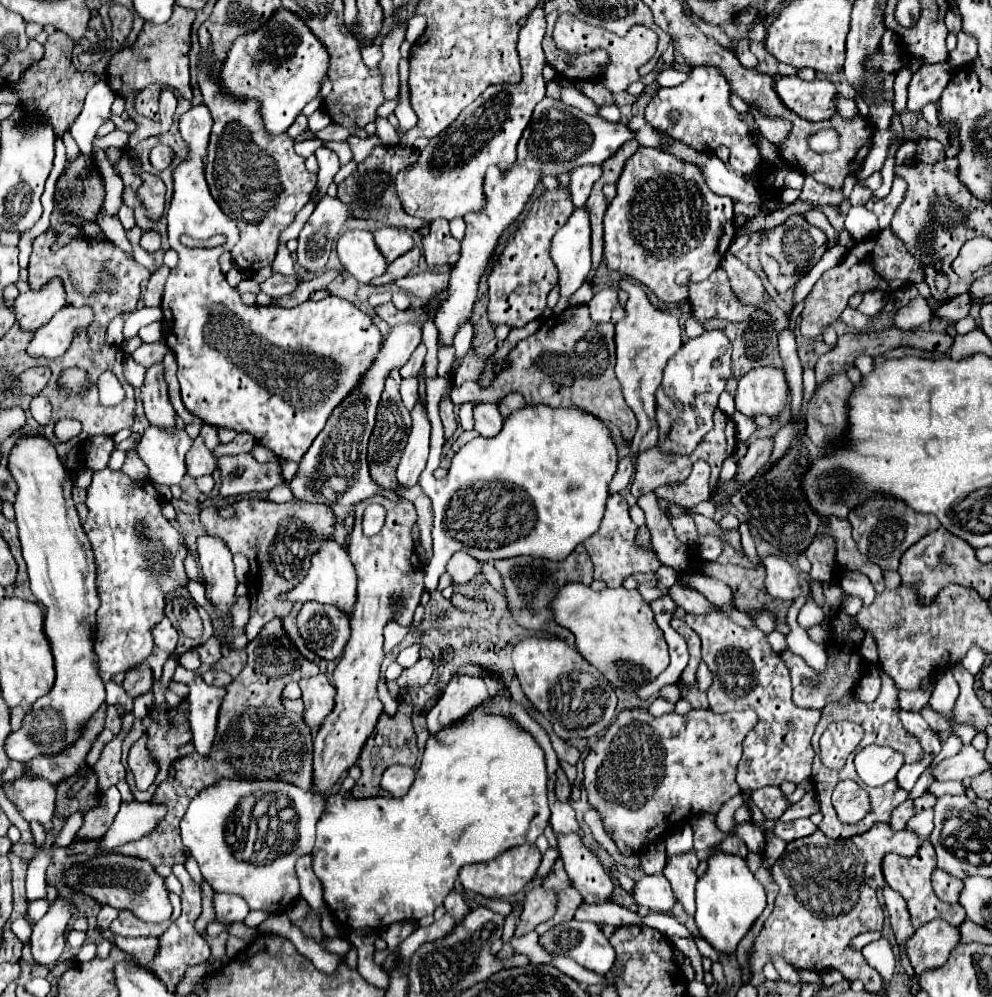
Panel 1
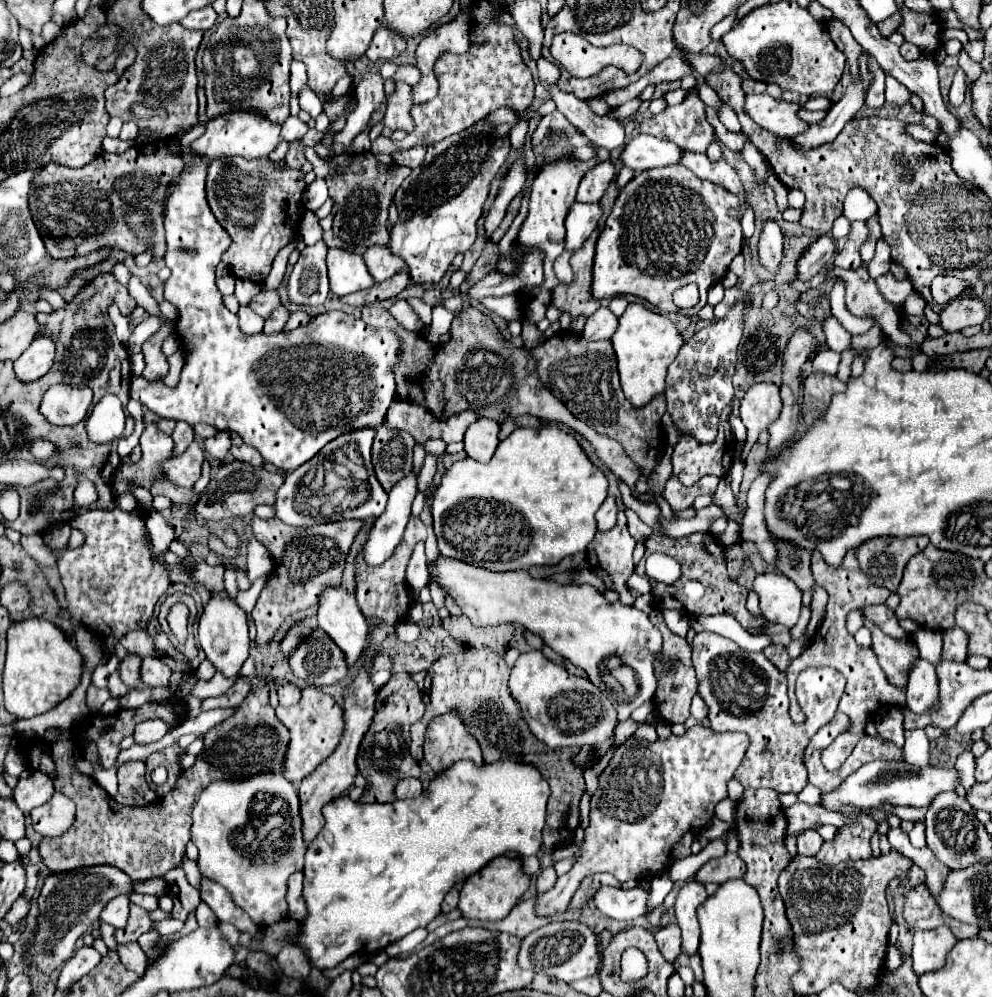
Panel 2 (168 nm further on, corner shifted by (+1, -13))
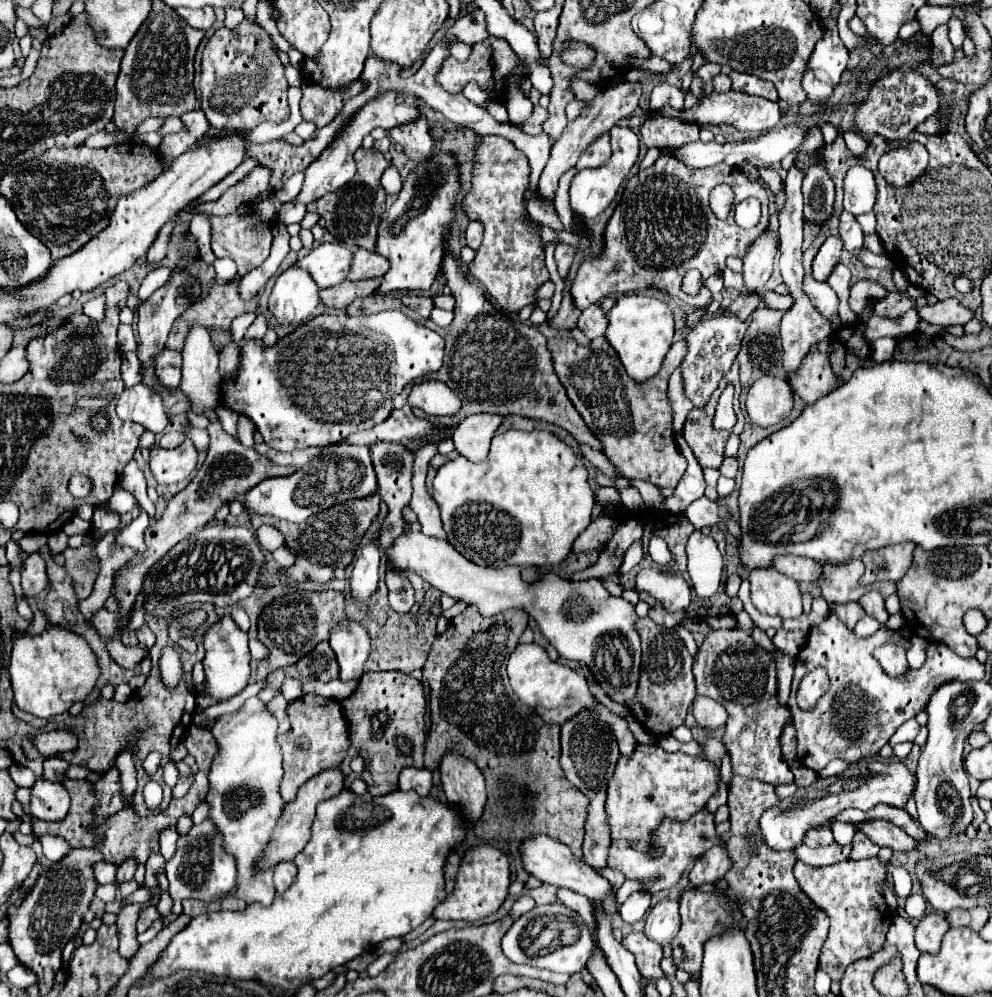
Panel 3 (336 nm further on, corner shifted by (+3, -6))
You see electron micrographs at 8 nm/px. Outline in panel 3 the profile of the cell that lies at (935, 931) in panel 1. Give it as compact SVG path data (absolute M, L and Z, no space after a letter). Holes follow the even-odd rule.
M929 913L917 923L915 943L921 953L937 953L943 935L949 931L949 923L943 913Z

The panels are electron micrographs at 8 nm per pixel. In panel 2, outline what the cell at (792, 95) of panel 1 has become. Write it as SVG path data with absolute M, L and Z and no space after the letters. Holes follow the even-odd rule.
M753 94L753 96L747 96L745 100L745 112L759 126L783 138L797 136L805 132L805 128L809 128L809 124L799 118L799 110L801 110L799 104L773 100L771 96L765 96L765 94Z

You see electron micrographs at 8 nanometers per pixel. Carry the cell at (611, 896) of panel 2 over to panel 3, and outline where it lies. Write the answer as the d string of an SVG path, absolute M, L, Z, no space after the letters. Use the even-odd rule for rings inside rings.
M535 835L535 837L525 837L525 841L521 841L519 845L519 855L523 861L523 869L537 877L541 883L549 883L555 887L567 887L573 889L585 897L589 897L595 903L601 903L603 897L611 891L611 885L607 879L603 879L593 867L589 867L583 859L577 859L571 849L567 849L567 845L553 841L547 835Z

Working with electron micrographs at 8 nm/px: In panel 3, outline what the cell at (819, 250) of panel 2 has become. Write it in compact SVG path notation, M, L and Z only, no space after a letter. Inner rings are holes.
M827 237L827 241L821 245L813 261L813 277L817 281L827 281L827 277L841 259L841 251L843 251L843 241L839 237Z

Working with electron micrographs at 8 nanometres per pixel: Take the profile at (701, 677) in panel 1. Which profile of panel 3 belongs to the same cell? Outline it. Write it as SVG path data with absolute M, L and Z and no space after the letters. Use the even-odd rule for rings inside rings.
M697 697L693 701L693 715L697 725L703 729L721 729L727 723L727 711L723 705L709 697Z

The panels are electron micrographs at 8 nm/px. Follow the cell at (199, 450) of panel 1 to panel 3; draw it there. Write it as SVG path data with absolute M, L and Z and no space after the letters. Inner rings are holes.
M185 439L179 447L169 449L169 451L155 445L151 449L149 467L151 467L159 485L179 483L195 471L195 467L197 467L197 449L189 439Z

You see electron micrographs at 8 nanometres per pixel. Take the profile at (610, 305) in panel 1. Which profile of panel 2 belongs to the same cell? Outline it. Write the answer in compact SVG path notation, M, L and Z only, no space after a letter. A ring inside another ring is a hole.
M601 306L593 316L587 318L587 324L583 328L583 338L585 340L605 340L605 338L611 338L613 332L617 330L617 316Z

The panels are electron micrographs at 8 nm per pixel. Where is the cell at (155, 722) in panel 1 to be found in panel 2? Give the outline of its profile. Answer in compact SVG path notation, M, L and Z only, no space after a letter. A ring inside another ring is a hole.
M125 762L117 770L119 792L115 800L123 806L149 806L157 800L157 792L145 780L145 762Z

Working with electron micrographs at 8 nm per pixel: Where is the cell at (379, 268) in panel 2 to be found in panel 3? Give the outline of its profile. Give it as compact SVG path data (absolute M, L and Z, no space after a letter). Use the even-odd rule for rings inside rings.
M357 249L351 259L351 269L347 273L349 281L363 281L363 279L375 279L383 277L383 273L389 269L389 261L377 253L369 253L365 249Z

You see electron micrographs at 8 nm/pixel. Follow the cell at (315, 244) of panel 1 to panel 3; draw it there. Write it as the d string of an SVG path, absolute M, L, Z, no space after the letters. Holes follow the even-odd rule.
M289 267L277 277L269 297L269 311L281 327L305 323L319 305L319 287L311 275L299 267Z

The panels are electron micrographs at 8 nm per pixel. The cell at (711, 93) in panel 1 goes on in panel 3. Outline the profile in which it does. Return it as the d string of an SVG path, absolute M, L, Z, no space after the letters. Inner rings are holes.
M647 119L641 127L641 137L647 147L671 147L677 149L685 143L699 141L699 127L697 125L687 125L679 119Z

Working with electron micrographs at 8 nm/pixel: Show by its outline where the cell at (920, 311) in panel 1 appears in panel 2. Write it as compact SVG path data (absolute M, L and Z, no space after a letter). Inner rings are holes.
M909 296L903 304L903 310L907 312L907 316L915 316L915 318L921 318L925 314L925 300L921 296Z

